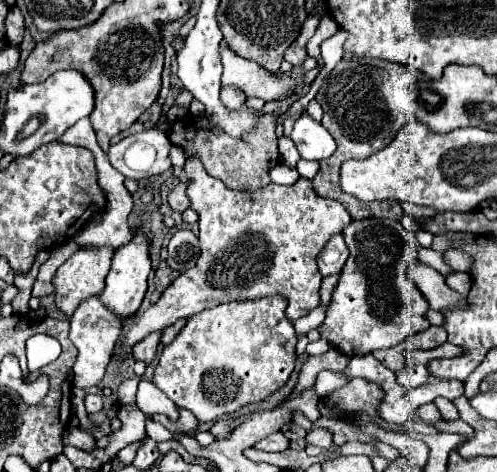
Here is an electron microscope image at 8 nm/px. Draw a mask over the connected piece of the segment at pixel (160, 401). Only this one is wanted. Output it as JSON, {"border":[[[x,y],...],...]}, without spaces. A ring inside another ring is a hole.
{"border":[[[140,378],[140,386],[138,386],[138,394],[136,394],[136,406],[144,412],[144,414],[166,414],[170,420],[178,420],[178,406],[160,390],[156,388],[156,384],[152,380]]]}

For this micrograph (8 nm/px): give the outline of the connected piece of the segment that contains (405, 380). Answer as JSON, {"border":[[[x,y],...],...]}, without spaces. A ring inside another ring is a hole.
{"border":[[[410,364],[410,366],[404,366],[396,374],[396,378],[406,388],[418,388],[418,386],[422,386],[422,384],[428,382],[428,372],[424,370],[422,364]]]}

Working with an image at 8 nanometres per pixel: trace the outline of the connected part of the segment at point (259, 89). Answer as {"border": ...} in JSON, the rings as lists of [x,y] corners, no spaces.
{"border":[[[230,48],[220,50],[222,58],[222,86],[234,86],[246,94],[246,98],[260,98],[274,102],[278,98],[292,98],[298,92],[296,80],[282,72],[270,72],[258,62],[246,60]]]}

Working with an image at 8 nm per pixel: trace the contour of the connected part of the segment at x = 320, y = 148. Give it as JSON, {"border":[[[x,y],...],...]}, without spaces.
{"border":[[[308,112],[300,114],[300,118],[294,122],[292,140],[300,156],[306,160],[322,160],[332,156],[336,150],[336,142],[330,132]]]}

